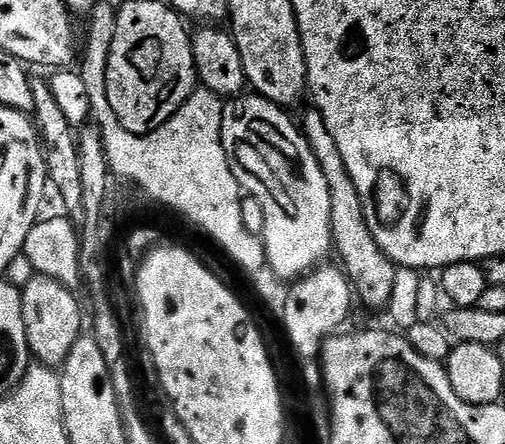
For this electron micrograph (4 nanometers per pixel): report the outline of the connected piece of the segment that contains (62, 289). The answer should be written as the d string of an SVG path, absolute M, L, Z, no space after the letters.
M33 274L29 283L23 284L22 321L26 321L26 337L31 358L37 364L59 369L64 366L70 349L82 338L84 311L76 300L77 292L45 275Z

